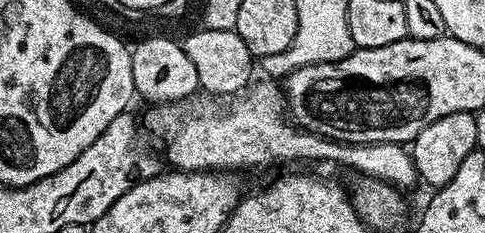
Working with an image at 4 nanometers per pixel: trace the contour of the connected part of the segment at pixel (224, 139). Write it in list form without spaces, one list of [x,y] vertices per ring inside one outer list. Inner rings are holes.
[[[255,81],[250,89],[222,101],[214,96],[194,96],[189,100],[154,104],[144,118],[144,126],[166,145],[166,158],[176,170],[238,172],[241,166],[270,166],[273,162],[335,162],[351,166],[356,174],[376,178],[399,190],[419,185],[414,155],[400,142],[337,142],[303,130],[288,117],[281,85]]]

